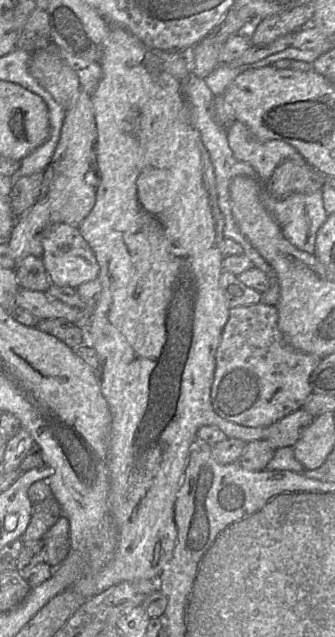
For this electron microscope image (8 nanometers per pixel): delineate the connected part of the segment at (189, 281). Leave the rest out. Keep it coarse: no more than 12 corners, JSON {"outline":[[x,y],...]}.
{"outline":[[110,26],[79,226],[110,560],[157,579],[230,309],[189,51]]}

